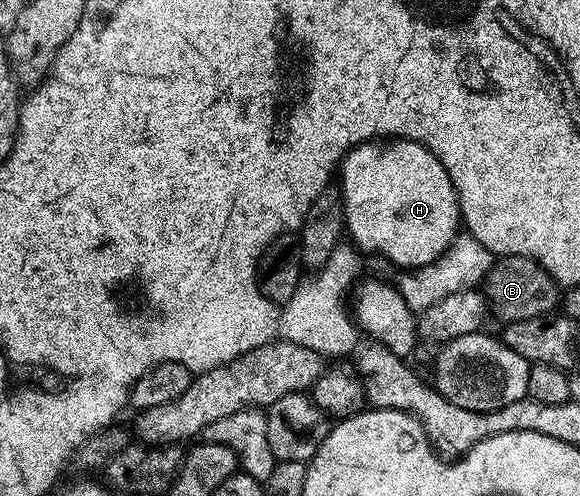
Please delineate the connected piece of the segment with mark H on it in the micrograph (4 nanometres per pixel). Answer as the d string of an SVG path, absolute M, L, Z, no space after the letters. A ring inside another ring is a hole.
M392 139L387 143L357 145L339 166L338 177L339 173L338 188L343 197L346 233L348 237L352 236L351 244L365 254L381 253L396 265L419 267L434 264L461 232L460 198L450 175L439 159L417 141Z

